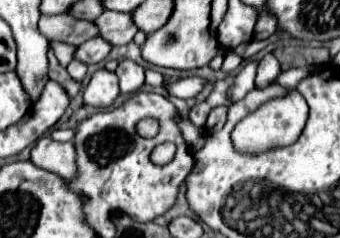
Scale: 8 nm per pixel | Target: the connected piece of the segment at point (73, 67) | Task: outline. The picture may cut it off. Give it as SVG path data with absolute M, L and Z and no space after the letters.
M74 60L66 70L68 70L68 74L72 76L72 80L76 80L76 82L84 82L88 66L86 66L86 64L82 64L82 62L76 62L76 60Z

